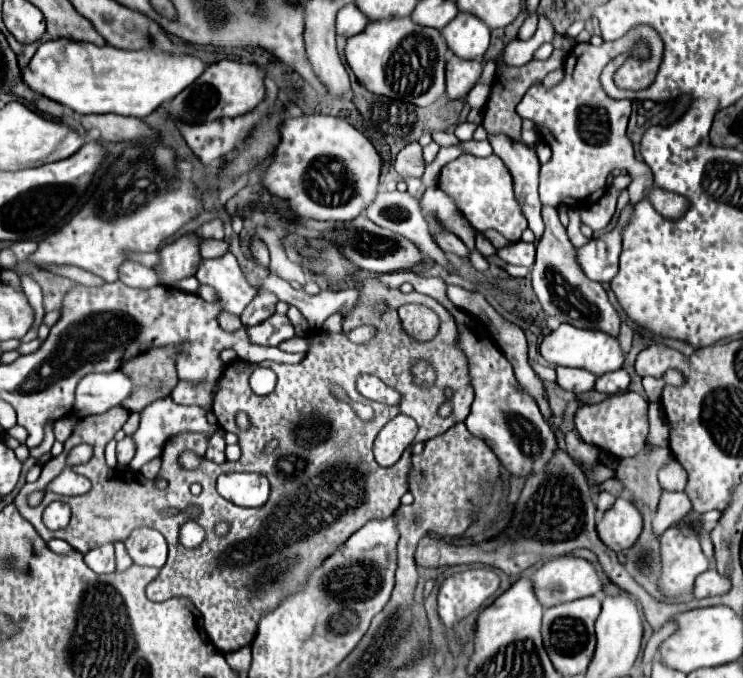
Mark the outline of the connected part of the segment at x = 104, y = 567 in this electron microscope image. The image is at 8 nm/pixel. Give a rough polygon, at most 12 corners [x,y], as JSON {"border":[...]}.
{"border":[[104,544],[84,554],[84,562],[96,574],[116,568],[114,546]]}

